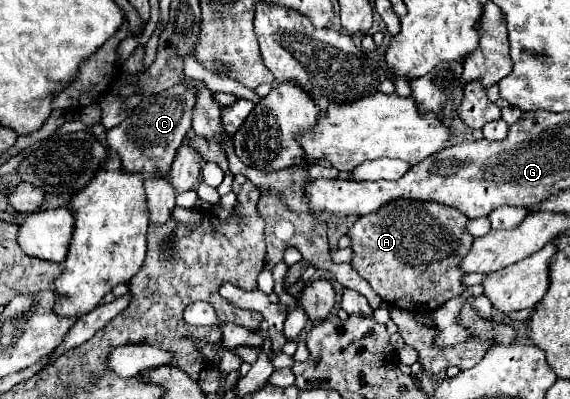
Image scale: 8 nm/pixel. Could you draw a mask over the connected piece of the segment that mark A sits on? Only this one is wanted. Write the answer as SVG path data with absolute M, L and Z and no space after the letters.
M399 198L399 200L393 200L389 202L387 206L381 206L377 212L371 212L371 214L365 214L361 216L347 232L347 236L351 238L351 250L353 250L353 258L351 258L351 266L371 284L371 288L381 296L383 302L391 304L391 306L397 306L401 310L407 310L407 312L433 312L437 310L441 304L445 304L447 300L459 296L465 286L461 284L461 278L463 278L463 272L459 270L459 262L465 258L465 254L471 250L471 244L473 244L473 238L471 234L467 234L467 224L469 218L465 218L463 214L459 214L459 210L451 208L451 206L443 206L439 202L419 202L419 200L405 200L405 198Z

